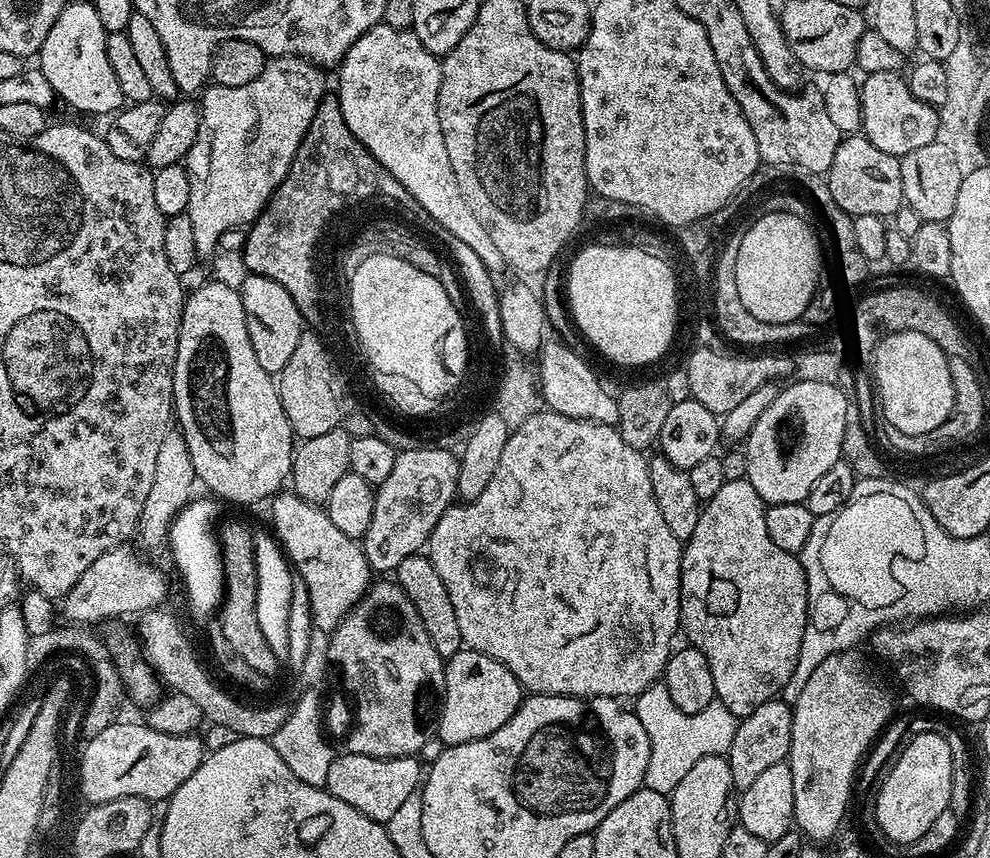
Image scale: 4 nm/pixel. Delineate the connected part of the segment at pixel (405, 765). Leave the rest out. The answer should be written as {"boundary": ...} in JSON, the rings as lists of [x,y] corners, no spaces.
{"boundary":[[[347,750],[341,752],[341,756],[340,753],[333,755],[324,788],[334,798],[342,798],[342,802],[346,802],[346,806],[350,806],[360,817],[387,825],[402,802],[416,794],[421,787],[422,768],[420,772],[419,759],[416,756],[366,758]]]}

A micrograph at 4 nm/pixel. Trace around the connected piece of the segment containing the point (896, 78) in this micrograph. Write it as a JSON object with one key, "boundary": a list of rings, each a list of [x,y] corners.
{"boundary":[[[869,72],[859,85],[862,132],[878,150],[897,158],[919,150],[927,144],[937,143],[939,111],[933,105],[914,98],[907,79],[895,72]]]}

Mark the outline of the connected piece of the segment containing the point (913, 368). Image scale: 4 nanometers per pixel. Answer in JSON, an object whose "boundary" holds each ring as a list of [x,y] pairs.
{"boundary":[[[895,332],[885,336],[876,348],[876,388],[880,391],[880,412],[889,420],[890,426],[908,435],[925,435],[946,423],[954,406],[954,382],[950,378],[948,355],[926,334],[917,332]]]}

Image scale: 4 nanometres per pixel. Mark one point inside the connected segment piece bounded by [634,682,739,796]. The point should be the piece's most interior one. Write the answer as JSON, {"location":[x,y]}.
{"location":[677,740]}

